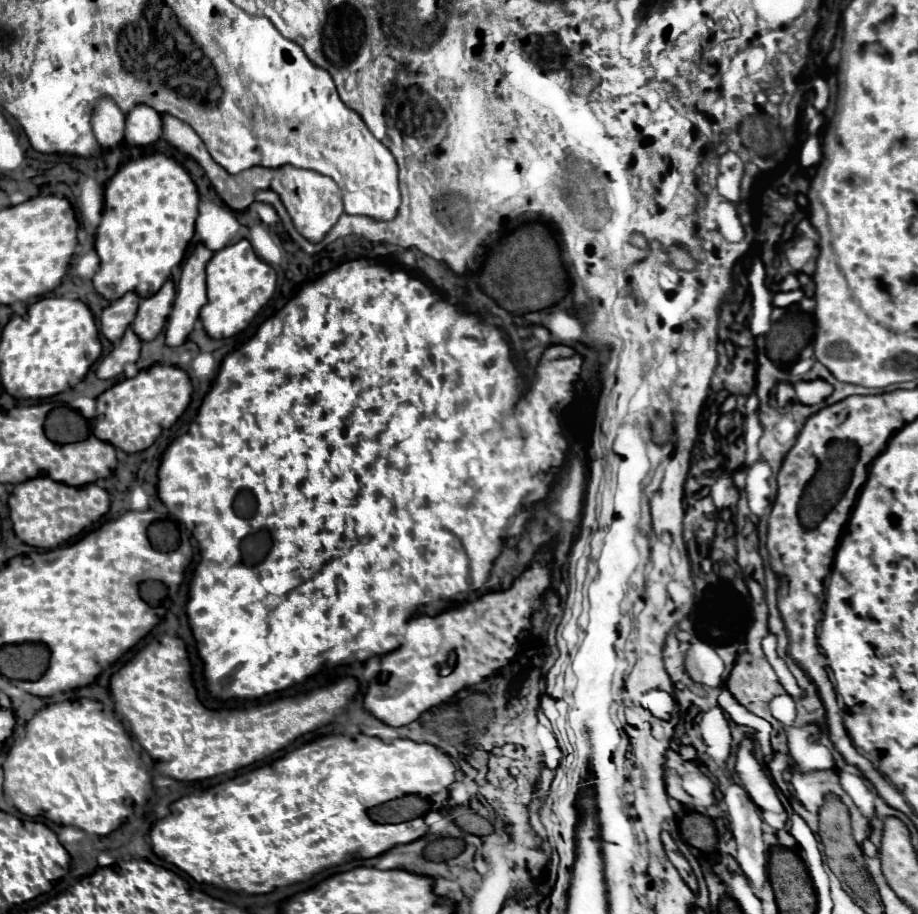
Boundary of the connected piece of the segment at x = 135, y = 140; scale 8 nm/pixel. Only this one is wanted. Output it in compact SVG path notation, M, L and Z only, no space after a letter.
M134 105L126 113L126 129L124 129L124 139L130 145L152 145L158 141L162 135L162 119L160 113L156 113L148 105Z

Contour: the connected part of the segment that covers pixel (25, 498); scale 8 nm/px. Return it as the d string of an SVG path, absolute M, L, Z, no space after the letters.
M36 477L24 483L18 483L8 499L10 505L10 519L14 525L14 533L20 541L42 547L54 549L58 545L68 543L72 537L86 531L92 523L96 523L102 515L110 509L108 491L90 483L82 487L70 487L50 477Z

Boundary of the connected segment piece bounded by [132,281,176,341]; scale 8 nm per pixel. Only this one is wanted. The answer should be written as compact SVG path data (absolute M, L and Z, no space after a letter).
M166 281L166 285L162 285L162 289L158 293L140 301L132 329L142 341L152 341L162 331L162 327L166 325L166 319L172 311L174 297L176 297L174 283Z

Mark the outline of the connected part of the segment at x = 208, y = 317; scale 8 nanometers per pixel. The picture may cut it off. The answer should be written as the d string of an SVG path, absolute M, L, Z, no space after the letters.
M242 239L214 253L214 257L208 261L206 275L208 275L206 277L208 303L200 311L200 319L208 335L214 339L232 337L244 331L250 325L250 321L256 317L256 313L270 301L276 289L276 281L278 281L274 267L262 261L254 253L248 239Z

